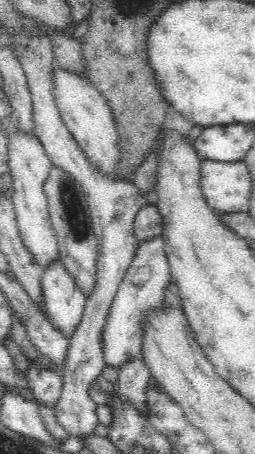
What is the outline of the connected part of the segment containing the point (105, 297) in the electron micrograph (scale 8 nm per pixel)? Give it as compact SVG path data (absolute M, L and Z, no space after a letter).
M22 17L21 24L24 26L24 31L30 33L29 41L18 58L24 69L32 97L36 136L41 140L45 153L52 161L52 166L71 174L79 184L81 192L85 194L92 226L98 240L97 285L93 295L87 297L81 321L70 336L65 364L61 367L62 392L59 401L54 405L57 423L62 425L70 436L77 437L77 435L89 435L94 432L97 425L96 405L89 398L87 387L99 377L106 365L102 348L102 331L111 304L140 243L134 235L135 215L144 205L156 203L158 197L156 197L156 191L142 193L132 181L113 180L103 176L95 168L95 164L87 160L87 156L83 156L83 150L79 148L79 144L63 124L55 101L52 72L55 68L55 59L52 38L39 29L45 24L37 22L33 17Z

